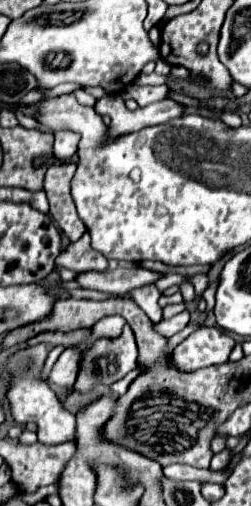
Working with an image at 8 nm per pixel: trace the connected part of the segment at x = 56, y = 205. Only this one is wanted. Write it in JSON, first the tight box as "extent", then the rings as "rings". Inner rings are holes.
{"extent":[43,165,85,237],"rings":[[[75,165],[49,167],[45,171],[43,191],[49,201],[49,215],[55,219],[59,229],[69,237],[81,237],[85,233],[83,221],[79,219],[73,197],[71,197],[71,179],[75,175]]]}

